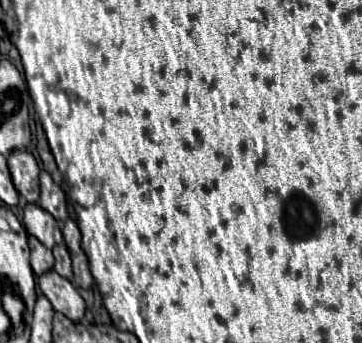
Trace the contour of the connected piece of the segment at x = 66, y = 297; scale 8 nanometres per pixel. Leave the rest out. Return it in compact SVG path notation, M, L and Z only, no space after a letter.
M48 270L38 278L42 294L52 302L56 312L62 312L72 322L80 322L84 318L84 298L78 294L78 290L70 284L70 280L62 278L58 272Z

